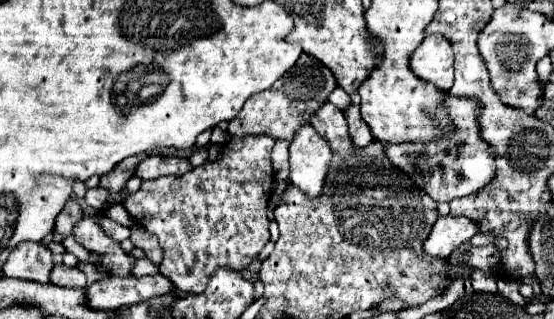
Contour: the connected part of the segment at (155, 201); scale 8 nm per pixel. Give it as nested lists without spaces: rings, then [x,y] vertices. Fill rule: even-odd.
[[[268,135],[232,137],[224,145],[220,159],[208,161],[178,177],[170,175],[170,177],[144,181],[140,189],[126,199],[128,213],[142,227],[146,227],[150,233],[158,237],[160,247],[164,251],[160,273],[168,277],[180,291],[190,291],[194,295],[202,293],[208,279],[218,267],[244,271],[258,257],[262,247],[270,241],[266,211],[274,183],[274,171],[270,163],[270,153],[274,143],[276,141]]]

